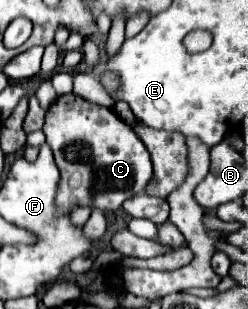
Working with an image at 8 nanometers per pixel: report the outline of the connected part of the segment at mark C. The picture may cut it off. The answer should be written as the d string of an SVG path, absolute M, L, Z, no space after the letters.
M76 94L60 96L52 104L52 108L46 112L44 134L46 142L54 152L54 160L60 168L60 192L56 200L60 208L64 208L66 212L70 212L70 208L74 206L90 206L90 208L98 206L102 210L118 210L124 200L144 190L148 180L152 178L150 154L144 148L142 140L132 132L132 128L110 108L92 104Z

